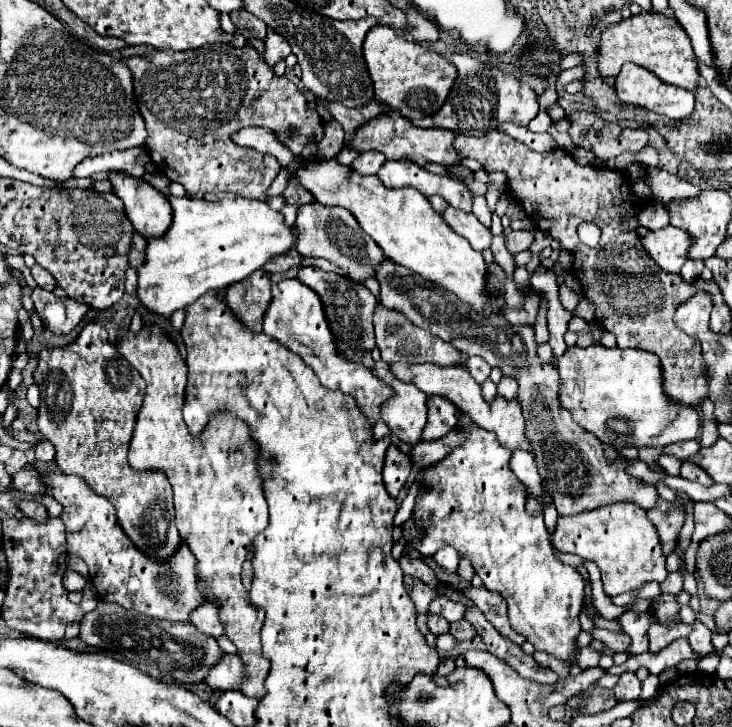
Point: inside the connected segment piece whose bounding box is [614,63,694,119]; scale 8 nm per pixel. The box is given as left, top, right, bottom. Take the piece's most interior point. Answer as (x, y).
(634, 85)

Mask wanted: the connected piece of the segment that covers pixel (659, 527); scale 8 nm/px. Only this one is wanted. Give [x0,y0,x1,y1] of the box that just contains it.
[648,499,684,555]

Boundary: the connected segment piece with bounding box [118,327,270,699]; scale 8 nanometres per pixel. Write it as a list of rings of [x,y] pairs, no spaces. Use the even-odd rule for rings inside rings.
[[[142,327],[138,333],[124,331],[118,337],[118,351],[130,361],[130,365],[146,381],[146,397],[134,427],[128,463],[134,471],[164,471],[164,475],[168,477],[174,491],[176,527],[182,541],[188,543],[190,551],[196,557],[196,567],[198,567],[196,571],[200,577],[204,599],[218,603],[220,621],[224,621],[224,631],[228,639],[236,645],[238,655],[246,667],[246,681],[240,685],[240,693],[254,699],[262,699],[266,695],[264,679],[268,677],[268,667],[270,667],[268,659],[262,657],[260,649],[260,627],[264,623],[264,611],[252,607],[252,601],[248,599],[248,591],[244,589],[240,577],[242,563],[246,561],[252,539],[268,525],[268,505],[262,491],[262,477],[256,471],[256,459],[258,459],[256,445],[252,445],[248,427],[244,427],[242,421],[232,419],[226,413],[214,417],[200,437],[190,435],[182,419],[188,368],[184,359],[180,357],[178,349],[174,349],[174,343],[168,339],[168,335],[162,329]]]

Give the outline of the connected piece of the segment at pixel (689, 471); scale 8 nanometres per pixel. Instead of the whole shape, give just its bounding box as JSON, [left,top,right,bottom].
[680,463,714,485]

